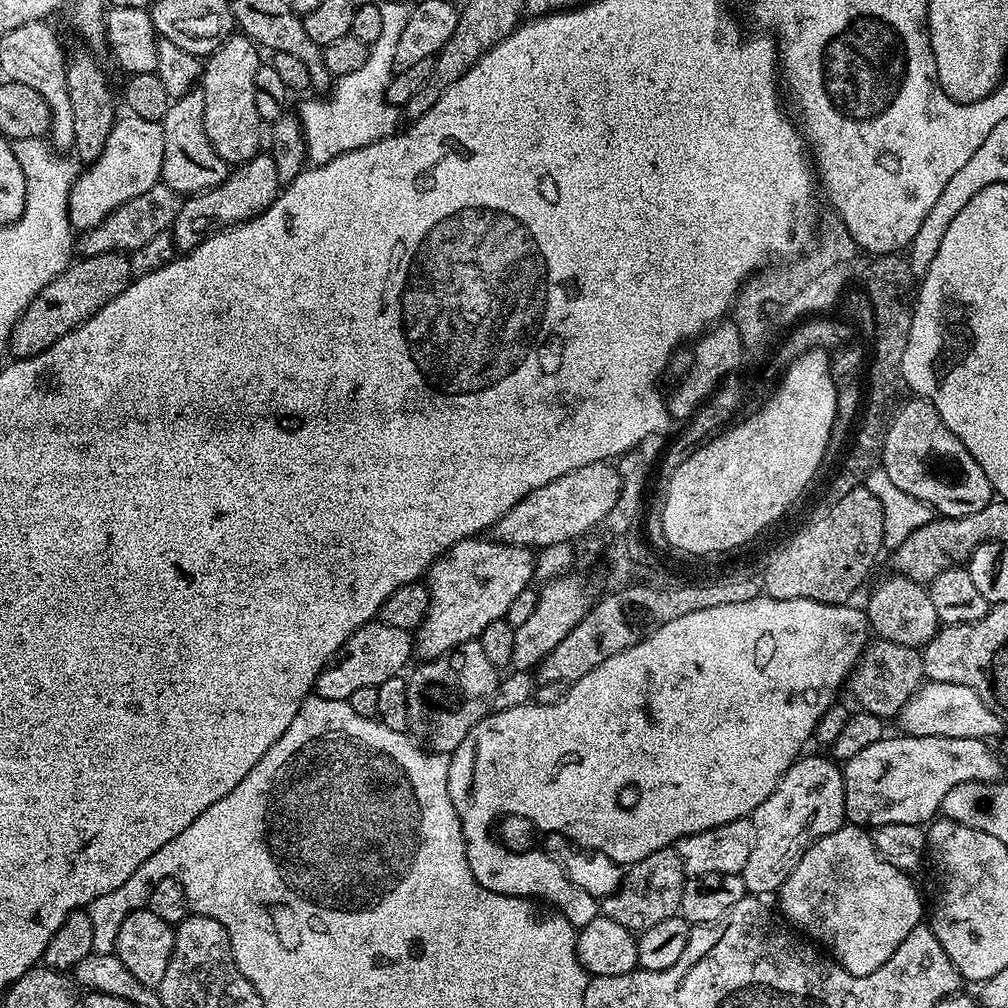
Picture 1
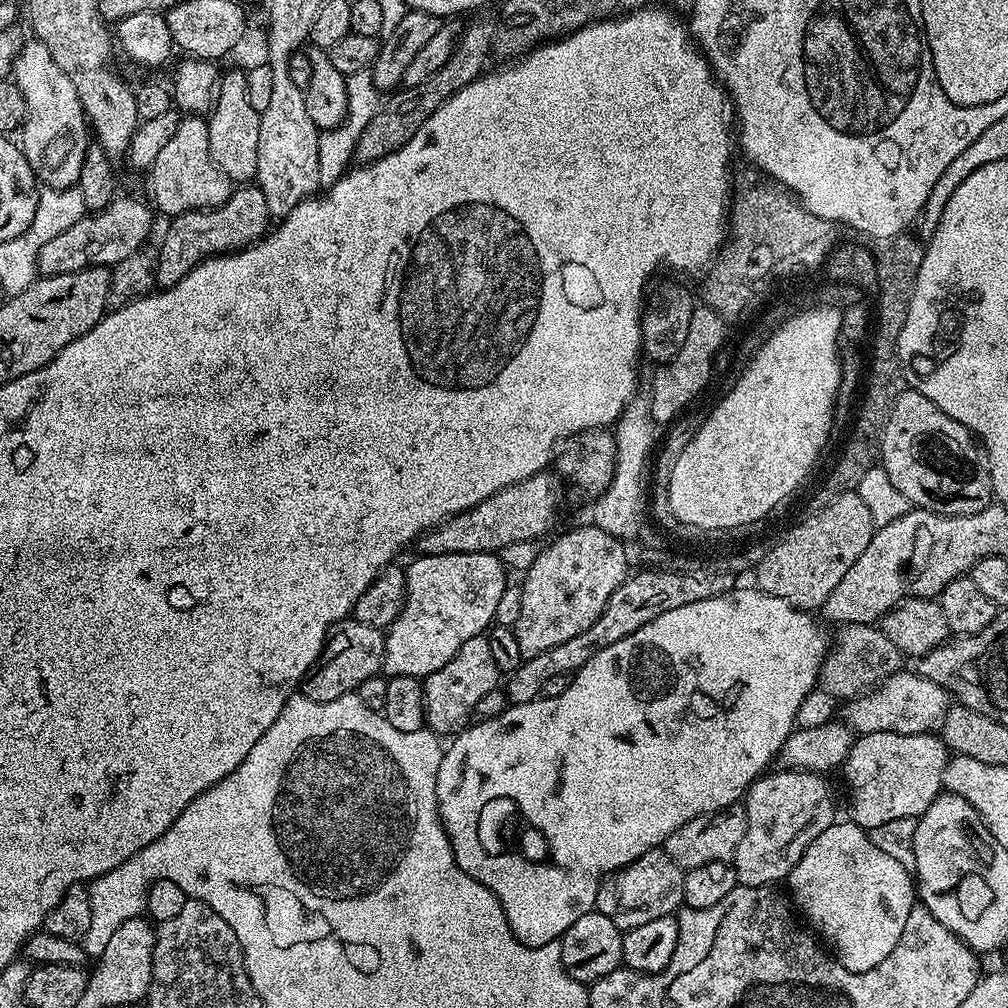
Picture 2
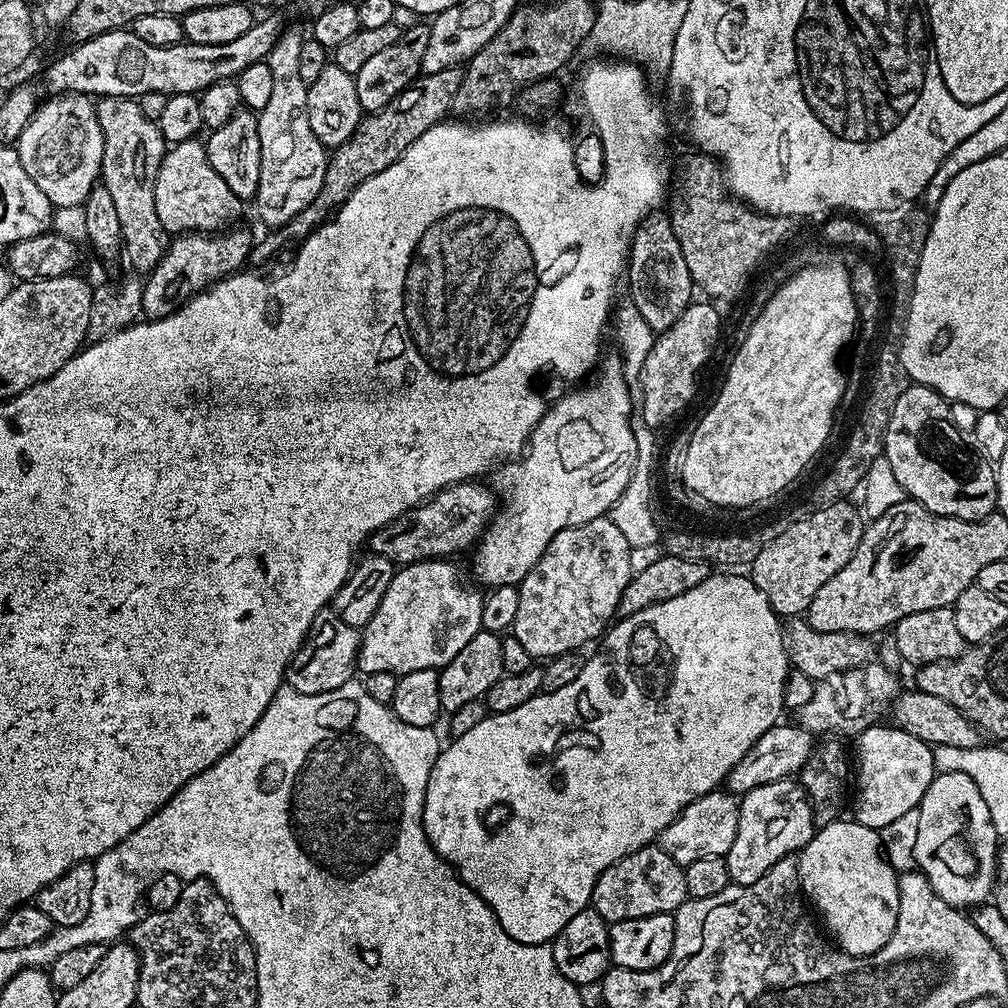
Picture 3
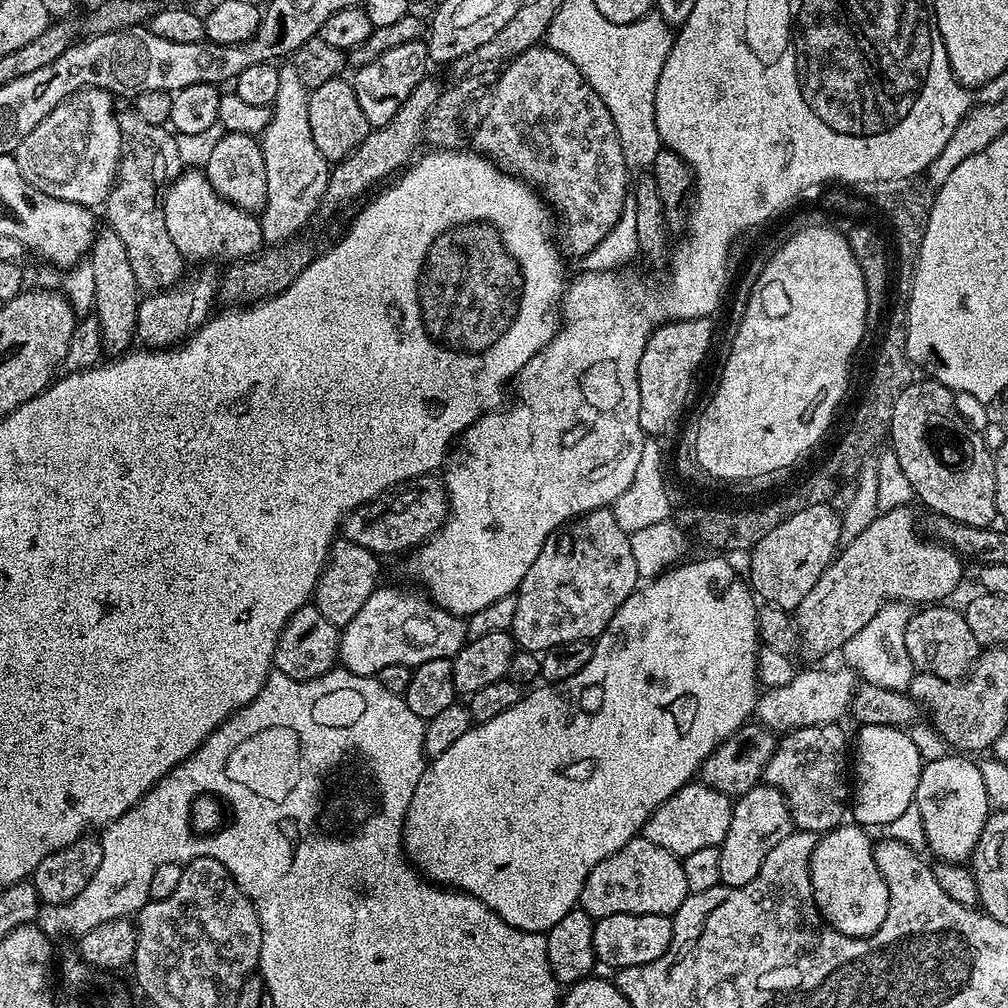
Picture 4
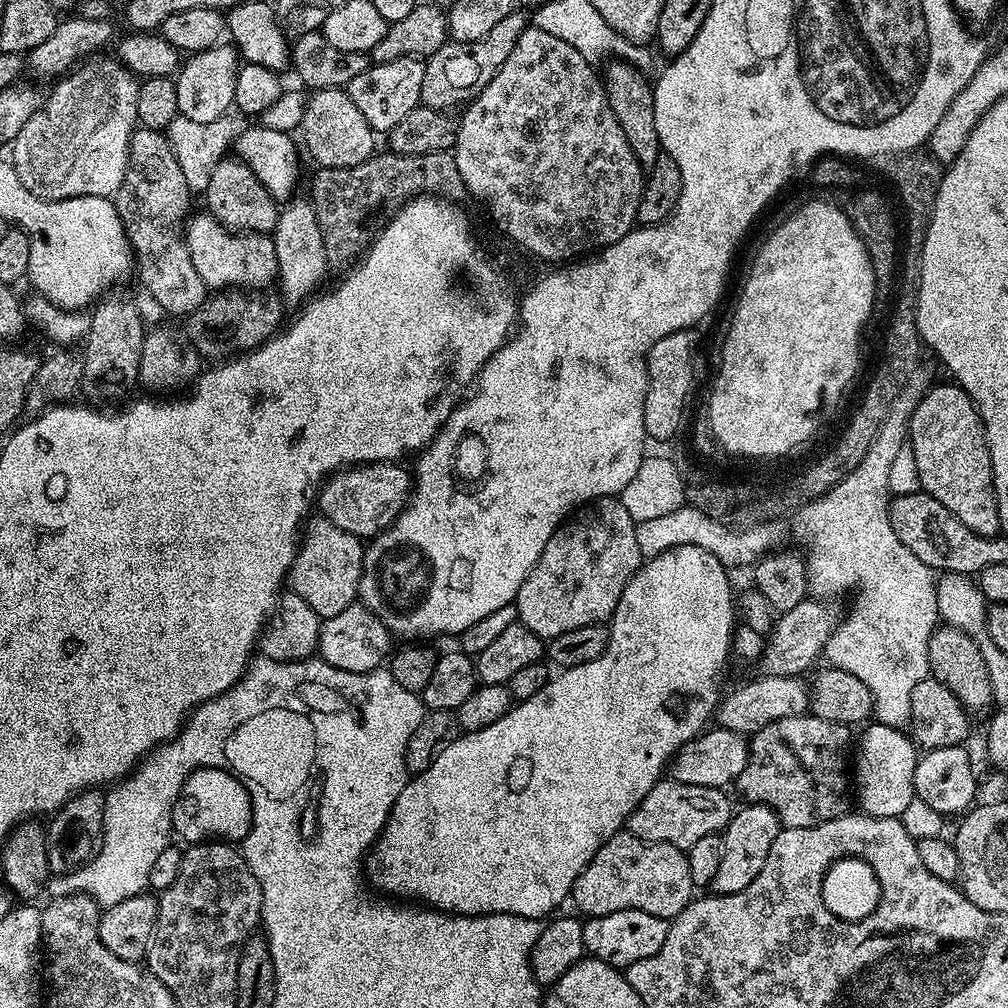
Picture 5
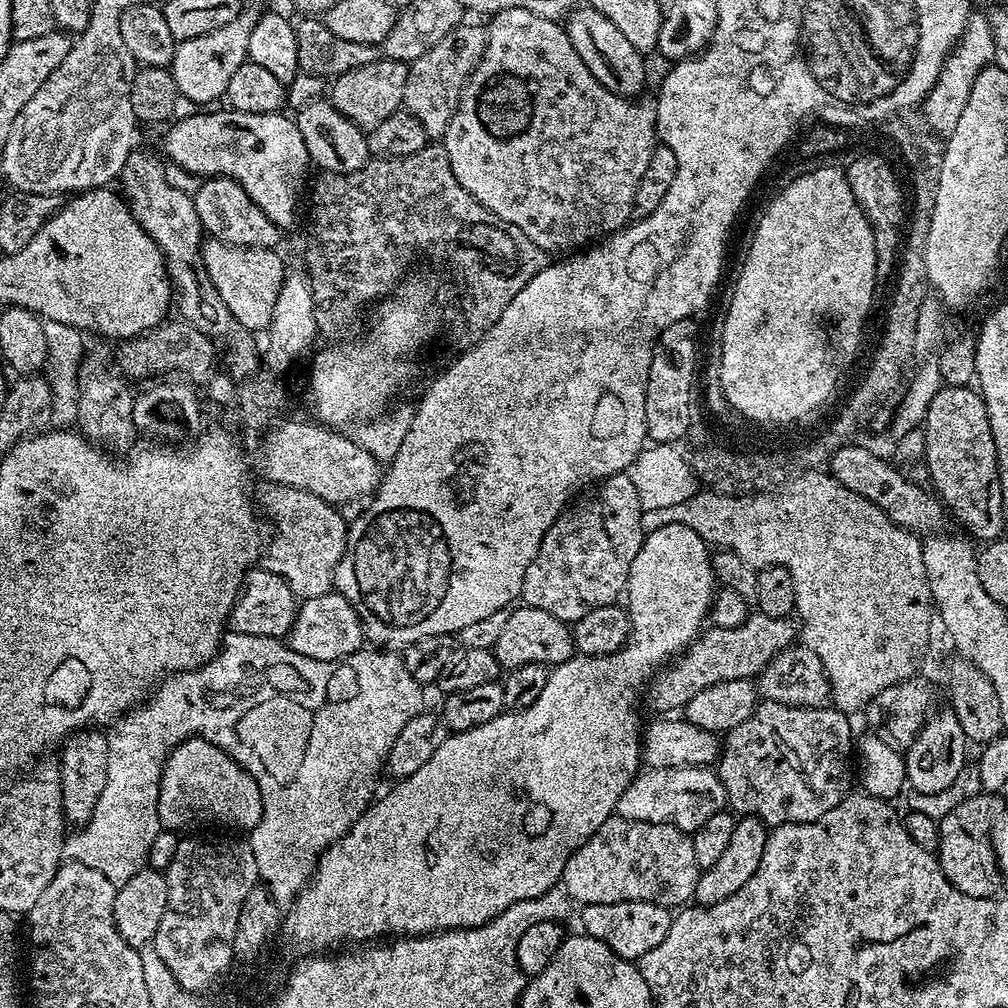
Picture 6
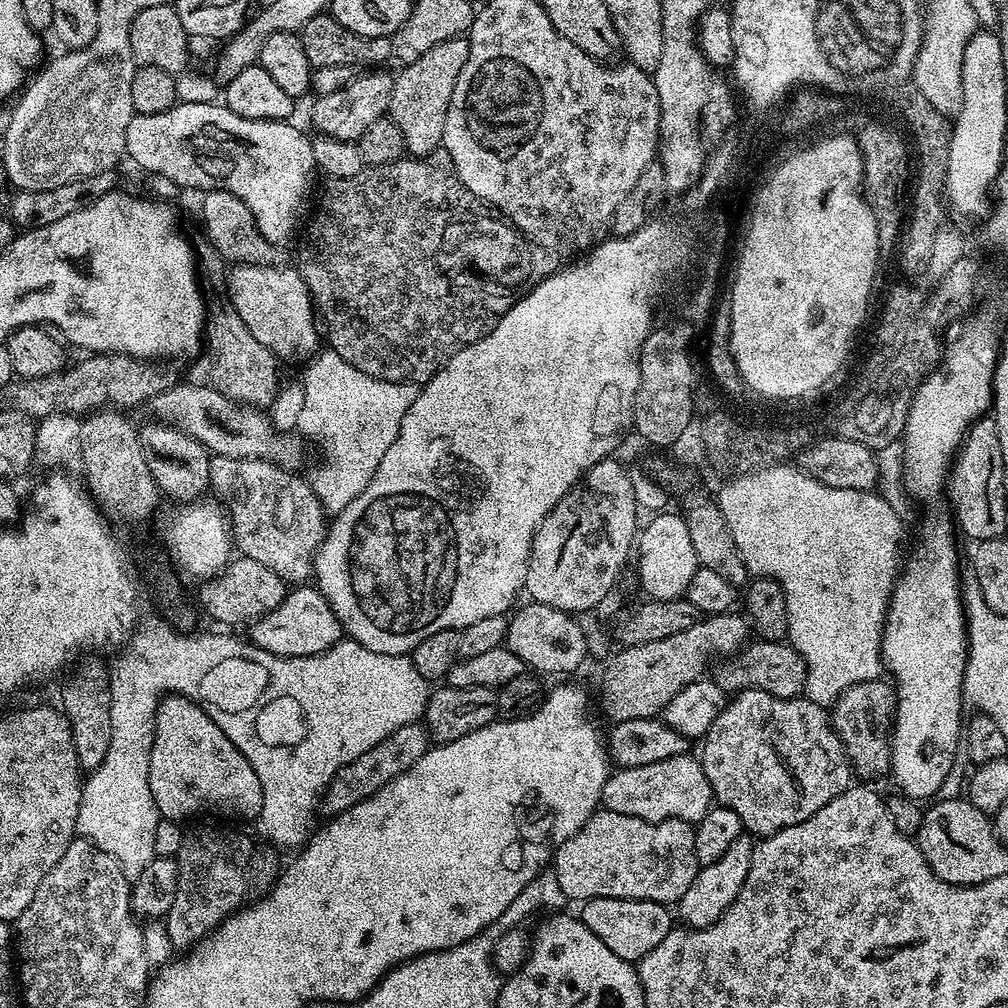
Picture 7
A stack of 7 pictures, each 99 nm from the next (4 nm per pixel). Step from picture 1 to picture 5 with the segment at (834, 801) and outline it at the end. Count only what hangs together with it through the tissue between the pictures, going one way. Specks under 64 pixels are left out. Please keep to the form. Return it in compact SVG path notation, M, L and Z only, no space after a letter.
M745 803L743 807L737 807L733 811L732 819L728 821L722 833L722 863L718 866L718 874L714 874L714 882L710 885L711 891L717 896L738 894L738 890L746 890L746 886L754 882L758 870L762 870L766 862L766 854L770 854L770 846L774 846L774 838L778 838L782 827L776 811L769 804Z

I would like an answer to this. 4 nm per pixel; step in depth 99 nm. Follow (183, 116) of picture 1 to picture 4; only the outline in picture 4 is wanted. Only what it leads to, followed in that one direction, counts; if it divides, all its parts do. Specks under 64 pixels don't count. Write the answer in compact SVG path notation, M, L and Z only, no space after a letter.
M181 171L179 178L172 181L163 193L162 205L165 212L167 233L170 234L171 241L177 246L185 261L216 262L212 260L228 260L227 262L235 262L243 260L246 256L255 256L265 247L259 219L253 213L242 210L220 197L214 190L214 186L210 186L210 182L204 177L203 171Z

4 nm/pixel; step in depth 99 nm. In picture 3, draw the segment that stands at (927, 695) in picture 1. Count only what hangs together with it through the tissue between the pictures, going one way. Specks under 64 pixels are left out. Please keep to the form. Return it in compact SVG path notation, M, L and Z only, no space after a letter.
M869 662L866 664L863 664L861 668L851 668L850 670L846 670L843 674L838 676L828 676L824 680L819 681L819 683L816 684L816 689L814 690L814 694L810 698L810 702L806 702L806 706L802 706L798 710L798 723L801 728L806 729L808 732L811 732L813 734L819 734L819 732L828 732L824 734L831 734L833 737L836 738L845 738L844 736L849 736L849 738L855 738L860 735L861 732L865 732L868 728L875 728L877 725L881 723L880 720L883 718L885 719L886 713L891 709L892 707L892 701L896 698L896 693L901 691L902 684L899 684L898 681L896 681L896 676L894 673L892 673L893 669L889 667L889 665L883 663L883 662Z

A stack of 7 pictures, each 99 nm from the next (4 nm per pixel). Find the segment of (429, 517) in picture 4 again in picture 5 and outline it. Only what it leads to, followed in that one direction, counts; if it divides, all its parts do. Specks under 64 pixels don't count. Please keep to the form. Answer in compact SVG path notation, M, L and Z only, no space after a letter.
M396 462L357 464L332 473L318 492L319 515L352 536L371 538L383 532L394 523L414 491L414 480L409 469L407 472L400 467L404 466Z

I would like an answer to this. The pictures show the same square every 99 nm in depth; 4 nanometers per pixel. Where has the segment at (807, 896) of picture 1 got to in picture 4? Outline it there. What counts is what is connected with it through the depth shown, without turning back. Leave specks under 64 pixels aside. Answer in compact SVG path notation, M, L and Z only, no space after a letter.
M848 822L817 839L810 862L816 909L834 930L847 936L869 936L882 926L888 909L886 882L874 862L874 840L863 827Z

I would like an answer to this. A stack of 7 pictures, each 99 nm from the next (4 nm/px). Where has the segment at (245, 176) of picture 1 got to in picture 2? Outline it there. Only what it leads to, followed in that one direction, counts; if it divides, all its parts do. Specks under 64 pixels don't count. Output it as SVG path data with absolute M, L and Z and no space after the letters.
M249 182L233 187L230 198L217 208L199 208L193 212L183 212L167 221L168 229L160 240L156 252L156 283L161 289L173 288L194 266L198 266L210 256L223 256L229 252L240 252L250 245L263 240L269 231L270 206L266 206L266 194Z

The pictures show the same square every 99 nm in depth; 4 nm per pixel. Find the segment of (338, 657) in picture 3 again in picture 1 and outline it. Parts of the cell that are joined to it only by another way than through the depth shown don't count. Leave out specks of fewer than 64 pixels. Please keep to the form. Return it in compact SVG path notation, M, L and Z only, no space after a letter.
M379 622L364 624L352 631L328 667L320 671L316 679L315 695L331 700L348 700L350 694L354 694L354 690L361 686L376 686L386 682L386 678L401 675L409 667L408 659L413 659L413 656L412 632Z

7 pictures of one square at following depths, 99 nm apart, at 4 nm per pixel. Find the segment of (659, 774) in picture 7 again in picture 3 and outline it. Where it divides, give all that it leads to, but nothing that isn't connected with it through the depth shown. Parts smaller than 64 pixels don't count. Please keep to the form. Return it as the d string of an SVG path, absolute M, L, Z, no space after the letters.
M717 790L698 797L686 810L662 830L658 837L658 846L674 858L674 862L686 865L698 858L707 856L727 857L730 846L734 846L734 834L738 834L738 814L740 806L737 797L727 790Z

